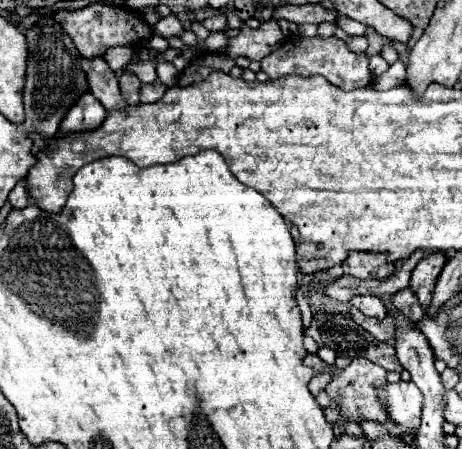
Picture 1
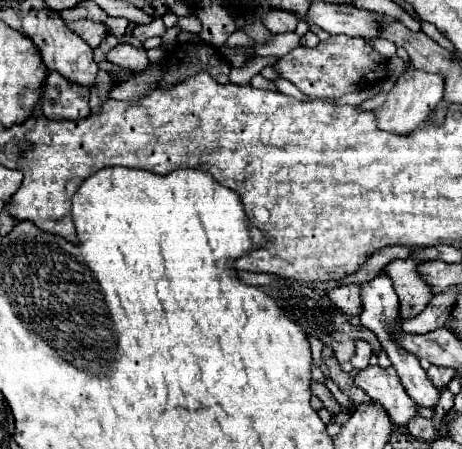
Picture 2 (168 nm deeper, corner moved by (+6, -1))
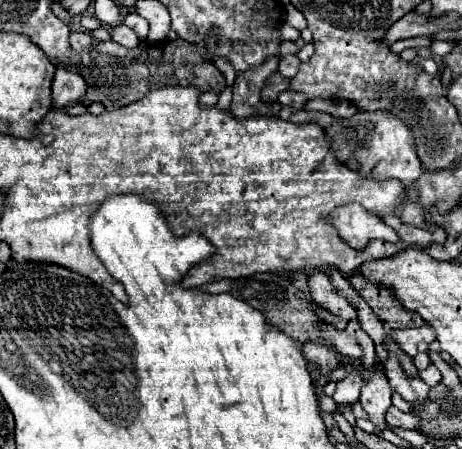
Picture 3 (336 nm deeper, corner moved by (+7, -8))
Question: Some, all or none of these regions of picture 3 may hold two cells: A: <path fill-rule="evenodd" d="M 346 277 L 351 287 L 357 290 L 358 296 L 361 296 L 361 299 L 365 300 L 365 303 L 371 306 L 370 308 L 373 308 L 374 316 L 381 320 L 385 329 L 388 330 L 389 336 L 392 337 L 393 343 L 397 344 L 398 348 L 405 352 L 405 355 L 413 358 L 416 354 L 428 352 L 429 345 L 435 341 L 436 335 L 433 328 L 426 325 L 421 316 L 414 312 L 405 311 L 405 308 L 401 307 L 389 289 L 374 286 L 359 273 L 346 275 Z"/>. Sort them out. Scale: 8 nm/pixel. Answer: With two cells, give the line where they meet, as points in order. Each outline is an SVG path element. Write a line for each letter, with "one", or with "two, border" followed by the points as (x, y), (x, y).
A: two, border (425, 325), (410, 328), (394, 328), (389, 332)

